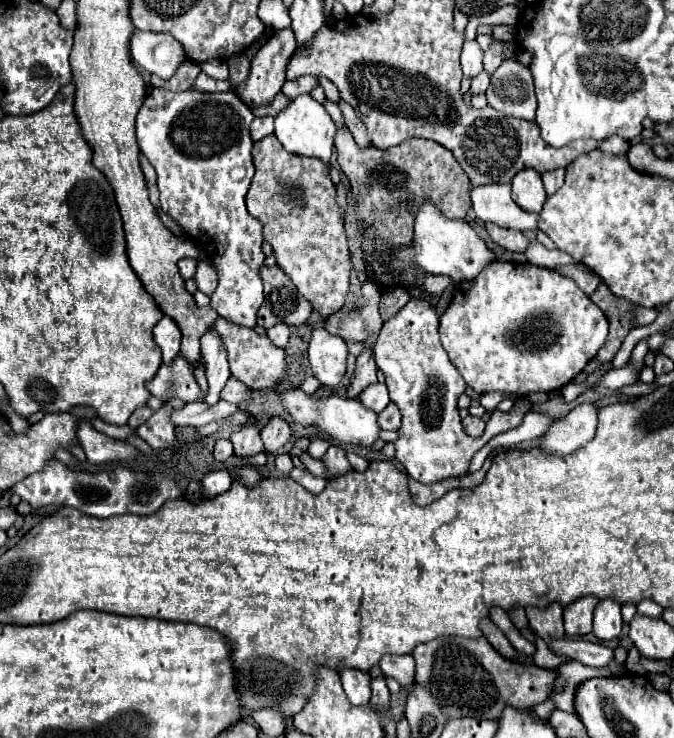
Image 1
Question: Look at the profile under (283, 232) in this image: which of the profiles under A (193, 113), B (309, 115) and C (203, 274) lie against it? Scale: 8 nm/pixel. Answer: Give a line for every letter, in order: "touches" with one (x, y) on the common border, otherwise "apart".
A: touches (247, 192)
B: touches (298, 153)
C: apart

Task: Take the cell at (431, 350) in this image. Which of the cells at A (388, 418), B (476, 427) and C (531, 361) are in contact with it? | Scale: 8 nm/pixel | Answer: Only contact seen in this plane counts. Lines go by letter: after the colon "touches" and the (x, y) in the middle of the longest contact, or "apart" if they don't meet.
A: touches (399, 411)
B: touches (469, 434)
C: touches (448, 355)

